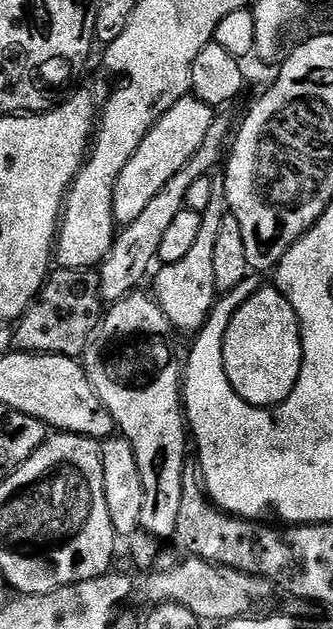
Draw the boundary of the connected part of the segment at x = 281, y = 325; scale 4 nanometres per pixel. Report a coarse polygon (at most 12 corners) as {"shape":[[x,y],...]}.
{"shape":[[276,284],[228,314],[221,377],[245,409],[295,395],[301,324]]}

